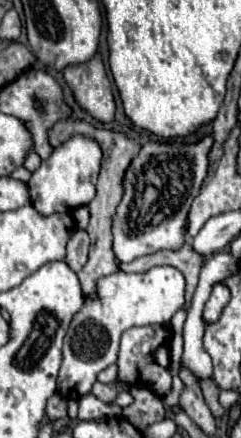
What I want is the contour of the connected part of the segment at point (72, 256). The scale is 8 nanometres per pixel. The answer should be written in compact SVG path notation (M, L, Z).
M75 231L73 237L69 239L67 243L67 257L65 257L65 263L75 271L79 273L83 269L83 265L87 263L89 259L89 235L87 231Z

